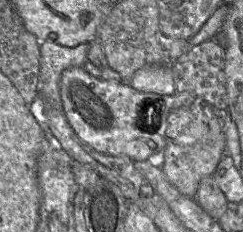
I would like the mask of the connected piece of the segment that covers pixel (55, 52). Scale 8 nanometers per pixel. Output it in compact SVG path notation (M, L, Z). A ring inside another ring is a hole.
M50 39L40 41L39 95L62 103L60 80L62 73L71 67L83 67L87 61L89 43L76 47L62 46Z

